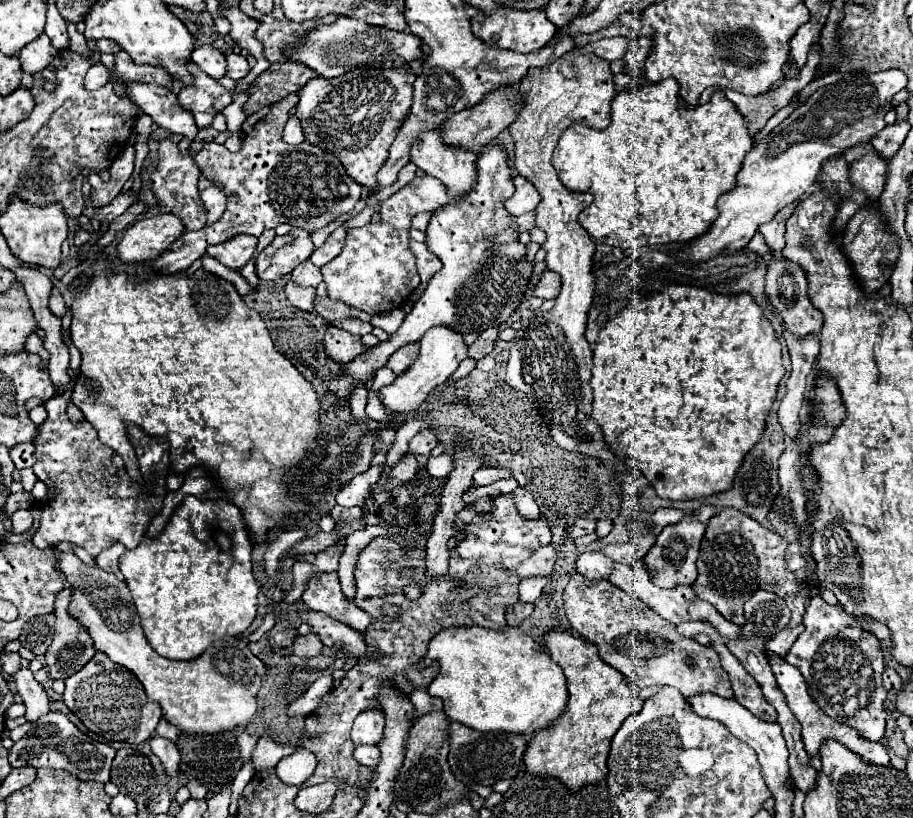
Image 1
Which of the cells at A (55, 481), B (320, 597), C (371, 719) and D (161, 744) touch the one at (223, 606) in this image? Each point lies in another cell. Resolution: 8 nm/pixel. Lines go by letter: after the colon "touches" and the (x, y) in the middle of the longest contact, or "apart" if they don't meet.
A: touches (137, 544)
B: apart
C: apart
D: apart

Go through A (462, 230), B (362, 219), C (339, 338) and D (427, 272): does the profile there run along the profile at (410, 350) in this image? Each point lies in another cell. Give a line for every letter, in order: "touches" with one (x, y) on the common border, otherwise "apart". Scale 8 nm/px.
A: touches (398, 348)
B: apart
C: apart
D: apart

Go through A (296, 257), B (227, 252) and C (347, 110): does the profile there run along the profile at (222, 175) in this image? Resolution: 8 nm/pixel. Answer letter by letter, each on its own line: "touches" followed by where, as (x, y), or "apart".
A: touches (303, 229)
B: touches (230, 238)
C: touches (339, 161)

